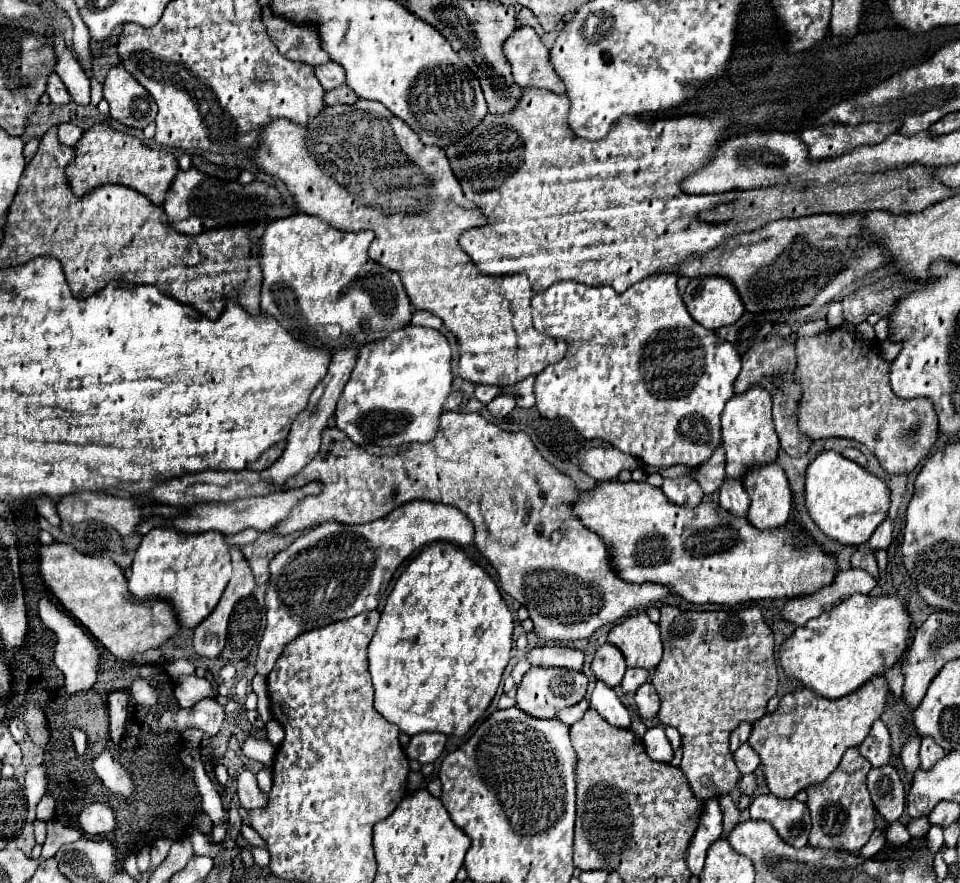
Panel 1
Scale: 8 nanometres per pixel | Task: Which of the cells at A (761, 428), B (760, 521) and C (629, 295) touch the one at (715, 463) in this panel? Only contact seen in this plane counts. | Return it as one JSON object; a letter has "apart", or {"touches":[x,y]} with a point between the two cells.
{"A":{"touches":[725,457]},"B":"apart","C":{"touches":[683,464]}}

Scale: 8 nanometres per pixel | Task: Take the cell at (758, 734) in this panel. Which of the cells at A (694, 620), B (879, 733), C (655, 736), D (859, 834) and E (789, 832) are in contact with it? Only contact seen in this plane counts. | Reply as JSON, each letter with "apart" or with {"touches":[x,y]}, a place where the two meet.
{"A":{"touches":[760,718]},"B":{"touches":[868,732]},"C":"apart","D":{"touches":[835,769]},"E":{"touches":[781,797]}}

